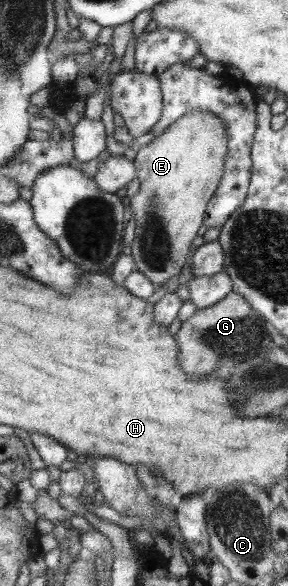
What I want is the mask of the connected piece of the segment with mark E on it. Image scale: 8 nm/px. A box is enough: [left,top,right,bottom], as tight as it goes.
[127,110,227,285]

